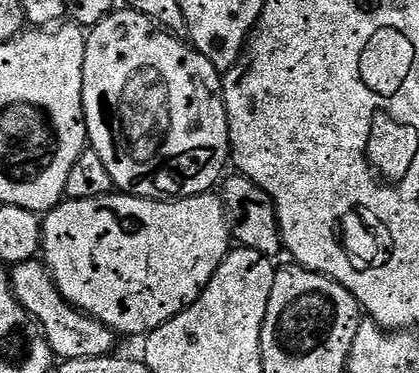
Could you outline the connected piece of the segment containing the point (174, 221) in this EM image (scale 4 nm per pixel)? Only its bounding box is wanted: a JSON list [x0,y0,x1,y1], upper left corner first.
[41,191,233,335]

